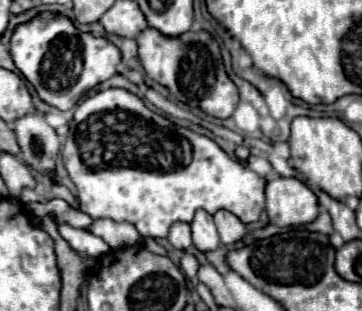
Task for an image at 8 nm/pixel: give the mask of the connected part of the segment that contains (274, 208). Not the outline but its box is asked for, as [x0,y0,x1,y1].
[266,178,318,226]

